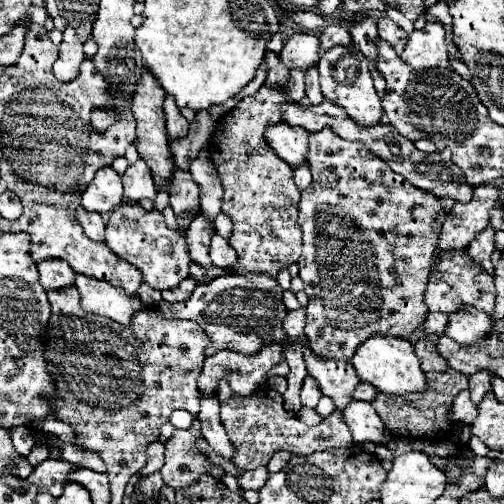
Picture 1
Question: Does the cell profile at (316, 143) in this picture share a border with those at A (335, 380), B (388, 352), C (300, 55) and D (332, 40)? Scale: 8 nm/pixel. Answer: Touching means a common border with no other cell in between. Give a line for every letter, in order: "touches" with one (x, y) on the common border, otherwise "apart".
A: touches (323, 357)
B: touches (374, 334)
C: apart
D: apart

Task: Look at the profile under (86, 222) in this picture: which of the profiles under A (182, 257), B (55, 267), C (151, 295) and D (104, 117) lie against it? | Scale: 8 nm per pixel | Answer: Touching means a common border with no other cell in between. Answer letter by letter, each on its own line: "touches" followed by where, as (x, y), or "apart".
A: touches (105, 229)
B: apart
C: apart
D: apart

